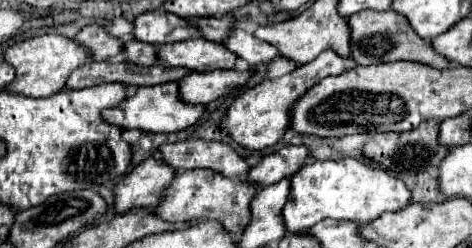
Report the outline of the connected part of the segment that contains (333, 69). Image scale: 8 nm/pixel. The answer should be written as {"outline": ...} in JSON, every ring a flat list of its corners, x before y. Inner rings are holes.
{"outline":[[325,50,317,60,309,62,305,66,299,66,297,70,293,70,281,78,263,80,261,84,249,88,245,94,237,96,233,100,233,104,229,106,229,112,223,118,221,126,223,126,223,130,227,130,233,136,235,142,239,142,241,146,247,146,251,150,261,150,265,146,273,146,275,142,283,140,283,134,285,134,285,130,289,130,291,120,293,120,293,106,309,88,313,88,327,76,337,76,337,74,356,66,356,62,351,58,341,58,333,50]]}

